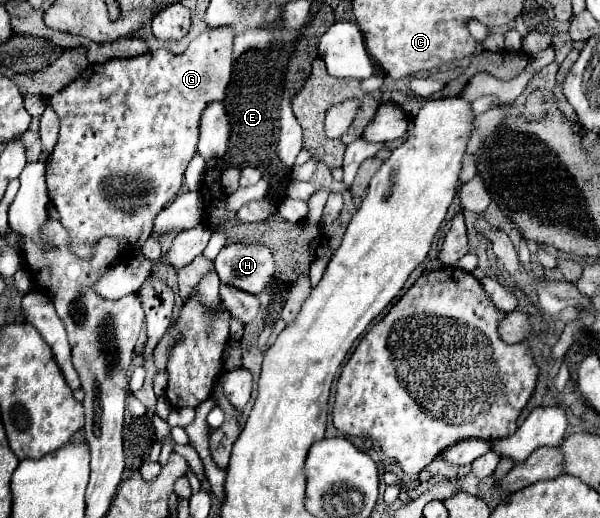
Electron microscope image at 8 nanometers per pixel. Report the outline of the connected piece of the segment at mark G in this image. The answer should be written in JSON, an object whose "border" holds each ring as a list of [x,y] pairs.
{"border":[[[206,29],[200,37],[196,37],[188,45],[188,49],[182,55],[174,55],[168,49],[156,49],[156,51],[148,51],[148,53],[128,57],[128,59],[110,59],[106,63],[100,63],[100,65],[90,65],[84,73],[80,73],[80,77],[76,77],[76,81],[72,81],[72,85],[66,85],[60,93],[56,93],[56,97],[52,97],[48,101],[48,105],[56,111],[58,119],[60,119],[58,143],[56,143],[54,151],[50,153],[48,161],[46,161],[48,195],[50,195],[52,205],[60,213],[60,223],[72,235],[72,251],[78,257],[88,257],[92,253],[96,241],[100,237],[106,237],[106,235],[108,237],[120,237],[120,239],[128,241],[128,245],[132,245],[134,249],[142,249],[144,241],[152,235],[156,215],[178,195],[178,191],[182,187],[184,171],[186,171],[188,163],[192,161],[192,157],[196,155],[198,127],[200,127],[202,111],[212,101],[222,101],[224,95],[226,95],[226,87],[228,87],[230,77],[232,77],[232,39],[234,39],[232,29]]]}

